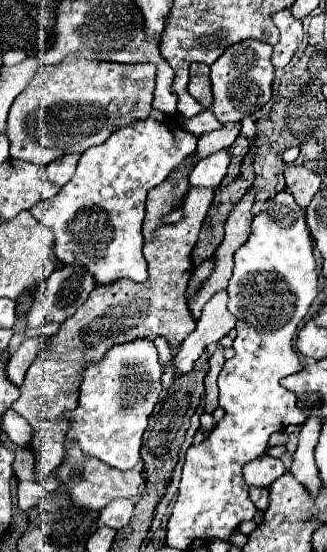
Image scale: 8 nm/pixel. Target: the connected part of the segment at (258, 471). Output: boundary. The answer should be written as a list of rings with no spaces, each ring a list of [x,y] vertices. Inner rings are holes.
[[[259,456],[253,462],[245,464],[243,468],[243,478],[247,482],[247,486],[255,486],[255,488],[269,488],[279,476],[285,474],[283,462],[279,458],[273,456]]]

